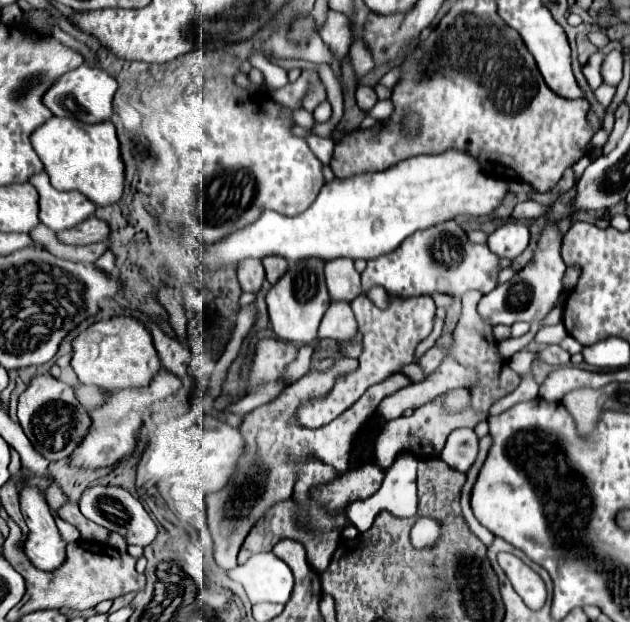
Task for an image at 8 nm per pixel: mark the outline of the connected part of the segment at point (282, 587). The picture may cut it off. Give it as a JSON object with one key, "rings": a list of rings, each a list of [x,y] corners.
{"rings":[[[273,552],[255,554],[253,558],[249,558],[249,562],[231,570],[229,578],[243,584],[251,604],[287,604],[295,586],[291,568]]]}

